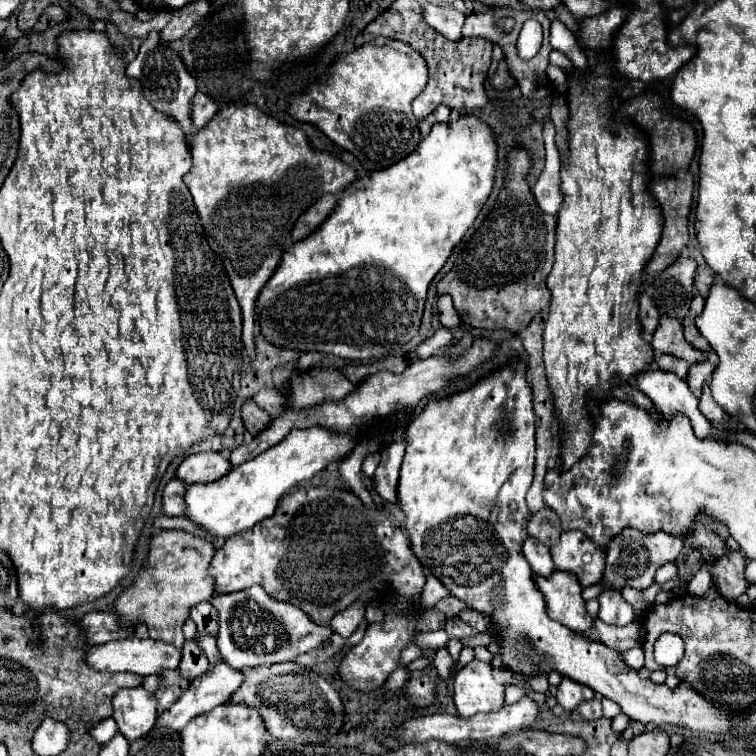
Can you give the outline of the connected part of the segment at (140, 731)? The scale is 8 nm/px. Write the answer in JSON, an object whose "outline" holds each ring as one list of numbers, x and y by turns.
{"outline":[[142,687,134,689,118,689,114,699,114,719,118,723,120,733,128,739,140,739,146,735,156,723,156,699]]}

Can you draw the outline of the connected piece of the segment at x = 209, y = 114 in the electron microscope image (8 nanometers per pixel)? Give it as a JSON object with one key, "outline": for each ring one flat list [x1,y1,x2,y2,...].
{"outline":[[196,93,194,95,192,119,194,119,194,127,196,129,202,129,214,117,216,111,218,111,218,107,216,107,216,103,208,95,204,95,204,93]]}

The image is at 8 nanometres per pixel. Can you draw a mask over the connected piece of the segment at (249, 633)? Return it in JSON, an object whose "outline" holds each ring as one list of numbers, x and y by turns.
{"outline":[[260,585,230,595,216,595,212,597,212,605,220,615,220,655,234,669,294,661,298,655,318,649,332,637,330,627,314,623,300,607,292,603,272,599]]}

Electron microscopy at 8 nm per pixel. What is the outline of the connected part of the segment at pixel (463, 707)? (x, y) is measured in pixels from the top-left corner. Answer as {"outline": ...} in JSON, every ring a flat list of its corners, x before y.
{"outline":[[482,661,458,669,452,695,460,717,492,713,504,707,504,685,492,677,492,667]]}

